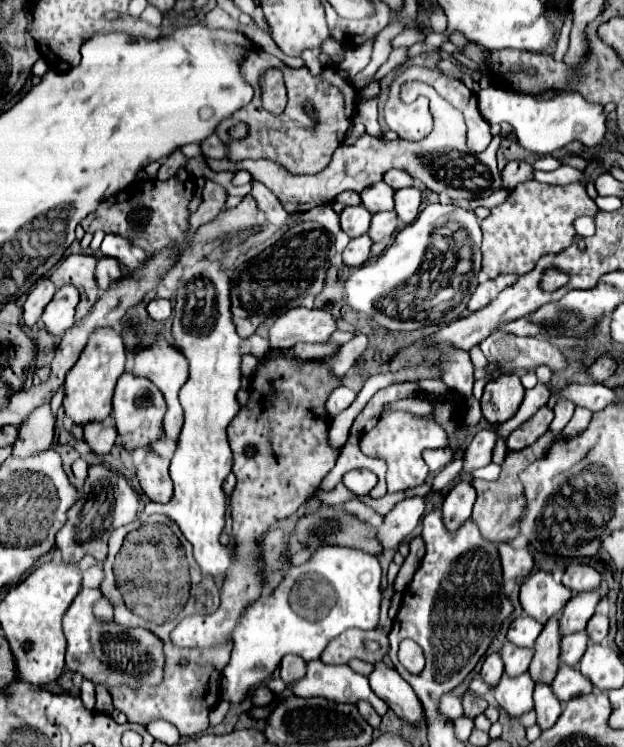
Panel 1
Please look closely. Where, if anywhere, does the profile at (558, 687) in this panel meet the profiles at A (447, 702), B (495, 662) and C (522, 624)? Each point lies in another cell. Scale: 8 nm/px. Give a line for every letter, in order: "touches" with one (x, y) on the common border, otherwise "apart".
A: apart
B: apart
C: apart

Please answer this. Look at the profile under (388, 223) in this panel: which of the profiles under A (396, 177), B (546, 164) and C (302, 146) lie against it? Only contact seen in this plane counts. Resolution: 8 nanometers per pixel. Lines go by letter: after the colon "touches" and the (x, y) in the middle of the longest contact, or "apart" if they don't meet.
A: apart
B: apart
C: apart

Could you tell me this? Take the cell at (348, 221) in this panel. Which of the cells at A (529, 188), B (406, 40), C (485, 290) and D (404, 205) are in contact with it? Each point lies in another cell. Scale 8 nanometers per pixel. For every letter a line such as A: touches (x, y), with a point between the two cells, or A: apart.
A: apart
B: apart
C: apart
D: apart

